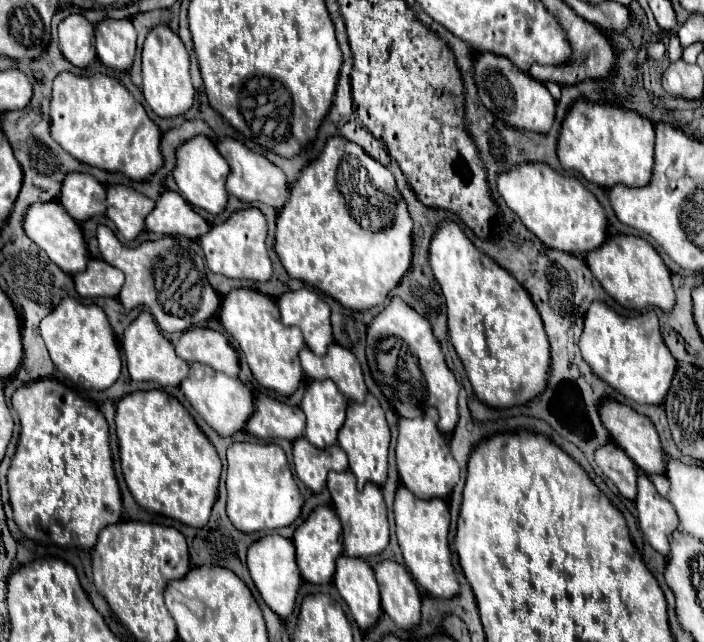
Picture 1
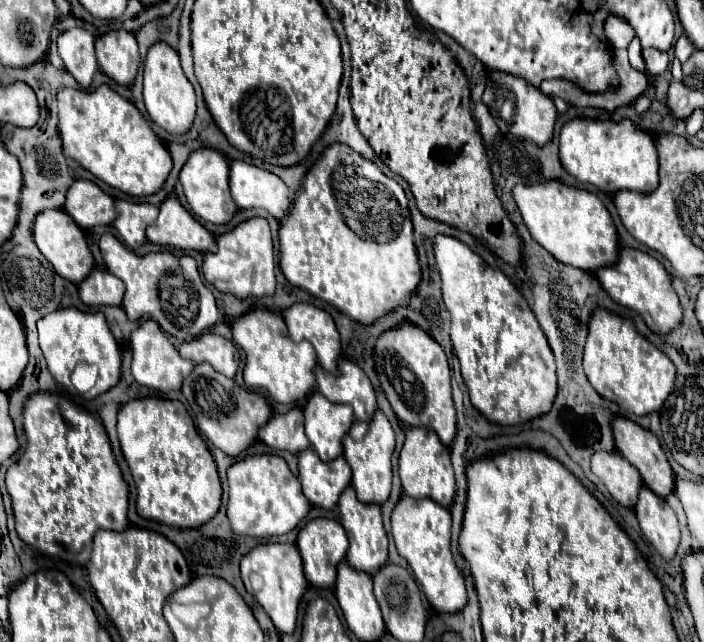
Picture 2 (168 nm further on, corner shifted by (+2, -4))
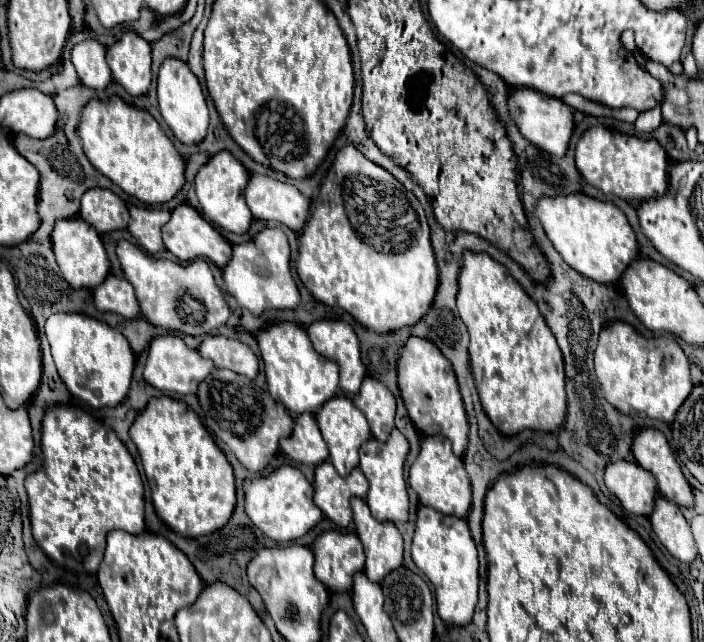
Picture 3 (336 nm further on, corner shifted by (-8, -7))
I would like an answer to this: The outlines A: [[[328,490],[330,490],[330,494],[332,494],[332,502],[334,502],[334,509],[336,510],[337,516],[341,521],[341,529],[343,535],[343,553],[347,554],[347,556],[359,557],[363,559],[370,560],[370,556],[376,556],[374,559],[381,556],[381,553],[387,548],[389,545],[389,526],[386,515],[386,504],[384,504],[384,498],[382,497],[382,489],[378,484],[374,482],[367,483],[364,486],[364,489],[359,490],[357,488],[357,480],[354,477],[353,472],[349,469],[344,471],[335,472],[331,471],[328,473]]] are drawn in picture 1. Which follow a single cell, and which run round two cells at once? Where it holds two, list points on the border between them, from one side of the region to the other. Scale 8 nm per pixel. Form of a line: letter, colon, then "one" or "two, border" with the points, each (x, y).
A: one

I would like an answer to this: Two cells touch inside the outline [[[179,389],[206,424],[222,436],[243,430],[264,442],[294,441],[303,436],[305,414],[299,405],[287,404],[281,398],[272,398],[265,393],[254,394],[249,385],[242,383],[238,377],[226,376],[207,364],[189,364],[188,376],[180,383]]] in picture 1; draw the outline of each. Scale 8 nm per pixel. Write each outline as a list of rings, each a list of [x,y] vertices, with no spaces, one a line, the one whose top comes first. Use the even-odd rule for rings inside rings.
[[[200,362],[189,364],[188,376],[180,383],[179,389],[206,424],[222,436],[243,431],[248,418],[253,413],[254,393],[249,385],[242,383],[238,377],[232,378],[217,372],[207,364],[200,364]]]
[[[255,393],[253,413],[244,430],[264,442],[294,441],[303,436],[305,414],[299,405],[287,404],[281,398],[272,398],[265,393]]]

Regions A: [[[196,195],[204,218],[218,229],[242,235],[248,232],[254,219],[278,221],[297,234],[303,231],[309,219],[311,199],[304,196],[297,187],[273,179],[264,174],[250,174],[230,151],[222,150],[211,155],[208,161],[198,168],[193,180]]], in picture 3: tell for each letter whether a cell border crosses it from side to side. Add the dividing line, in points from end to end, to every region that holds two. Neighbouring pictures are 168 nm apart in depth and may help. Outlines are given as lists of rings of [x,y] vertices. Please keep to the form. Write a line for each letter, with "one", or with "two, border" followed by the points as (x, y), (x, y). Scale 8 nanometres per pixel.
A: two, border (251, 174), (242, 194), (252, 214)

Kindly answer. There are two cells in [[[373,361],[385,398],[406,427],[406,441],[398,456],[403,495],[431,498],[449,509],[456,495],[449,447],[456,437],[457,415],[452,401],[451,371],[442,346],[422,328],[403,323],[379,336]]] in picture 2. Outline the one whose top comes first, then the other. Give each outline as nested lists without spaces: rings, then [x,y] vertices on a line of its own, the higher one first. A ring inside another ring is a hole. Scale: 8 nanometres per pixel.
[[[403,323],[380,335],[375,345],[373,361],[385,398],[400,422],[409,427],[426,427],[438,434],[440,441],[450,447],[456,437],[456,410],[452,401],[452,386],[448,359],[442,346],[415,324]]]
[[[409,427],[406,428],[404,446],[398,456],[398,474],[402,481],[403,495],[411,498],[422,499],[431,498],[434,503],[449,509],[452,507],[456,495],[455,472],[450,460],[450,450],[439,439],[438,434],[432,429],[426,427]]]

